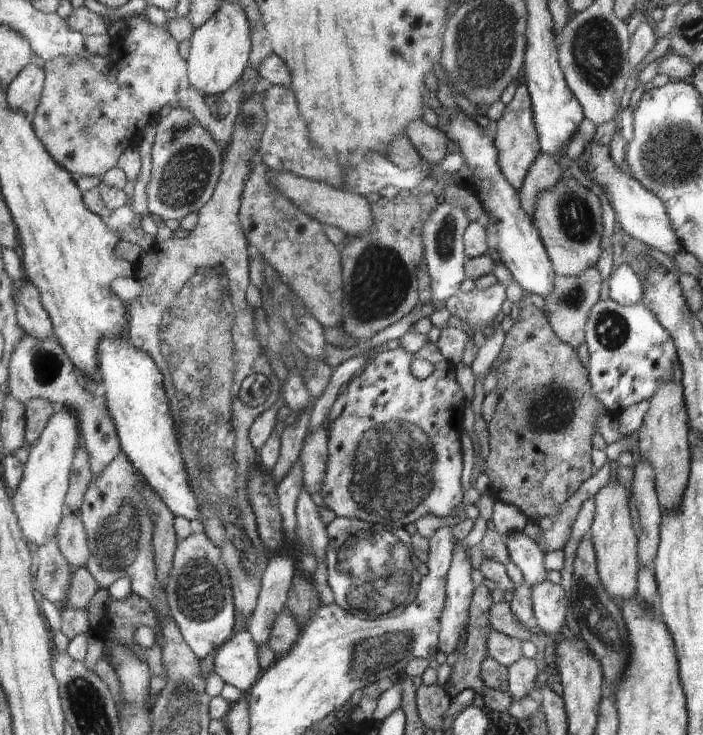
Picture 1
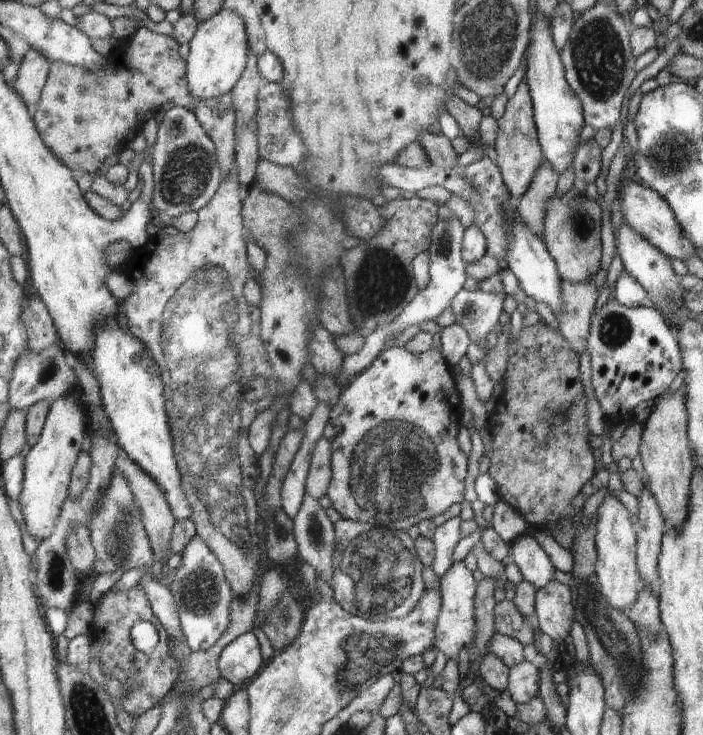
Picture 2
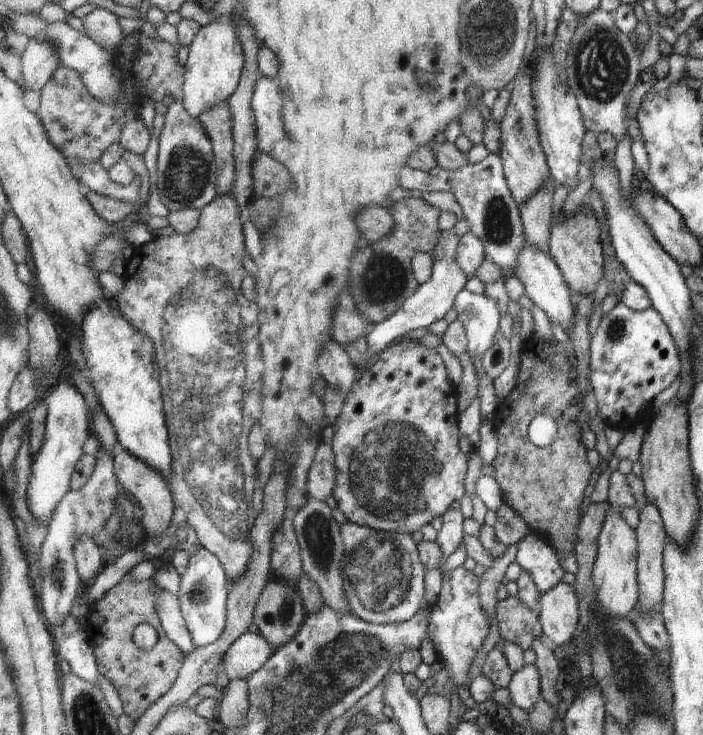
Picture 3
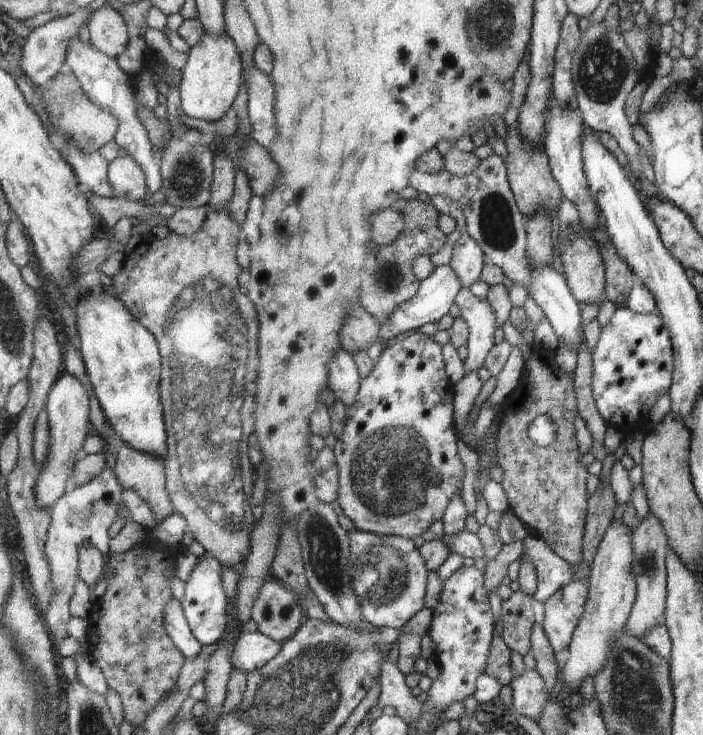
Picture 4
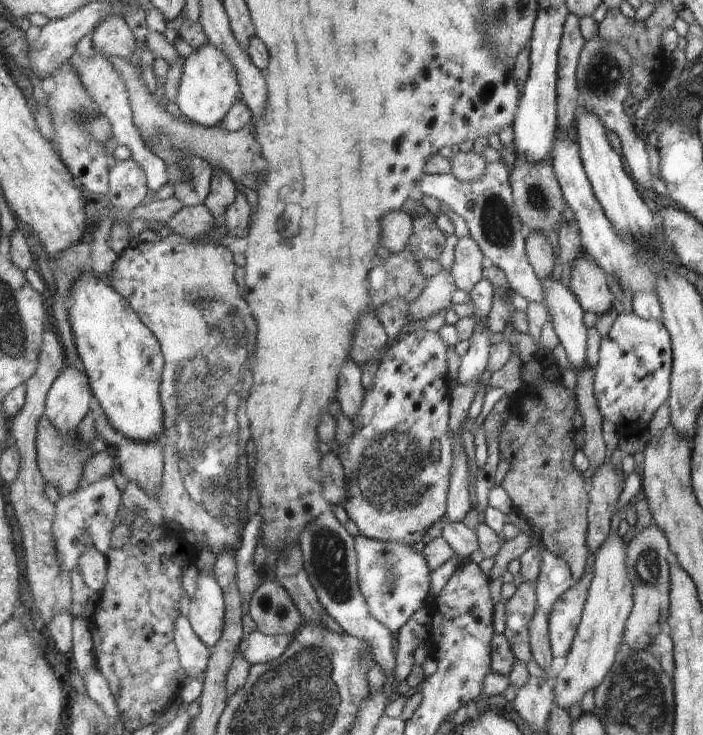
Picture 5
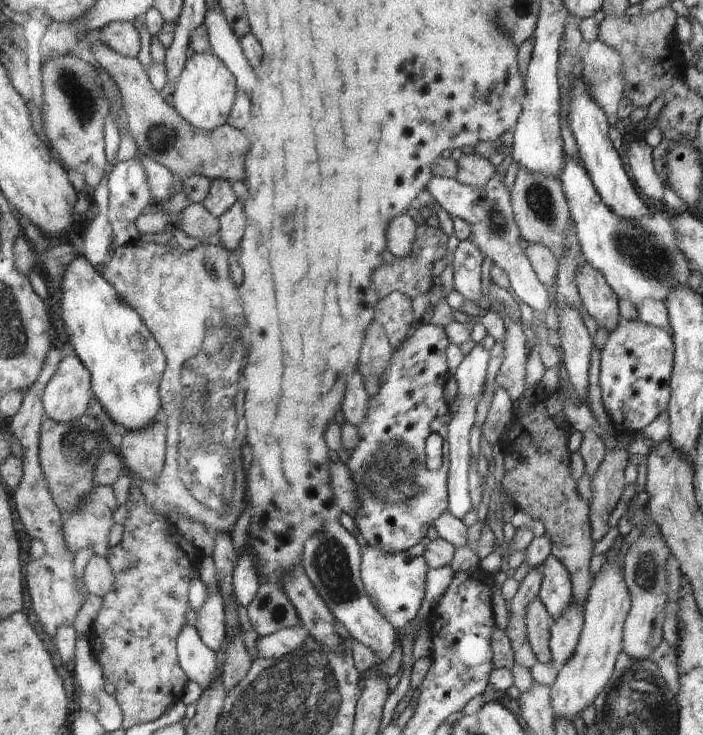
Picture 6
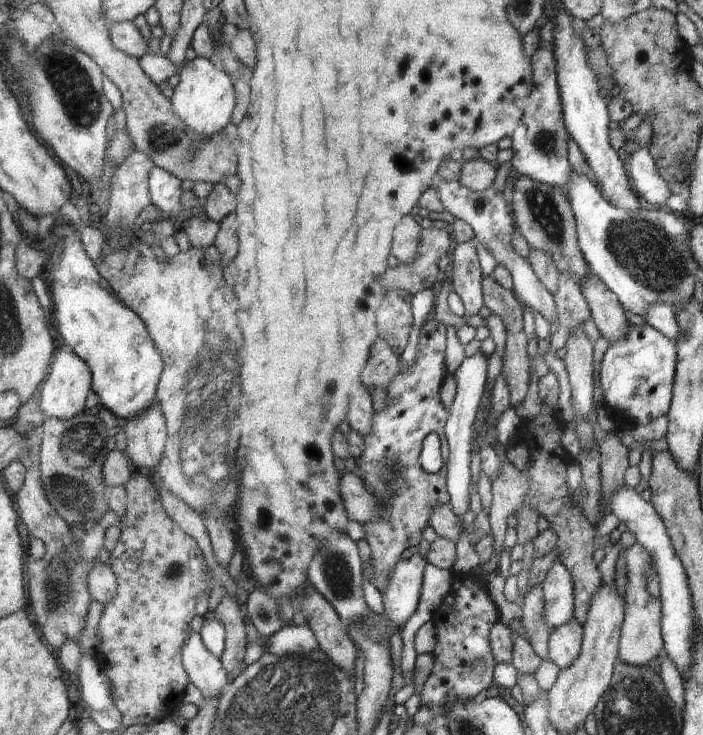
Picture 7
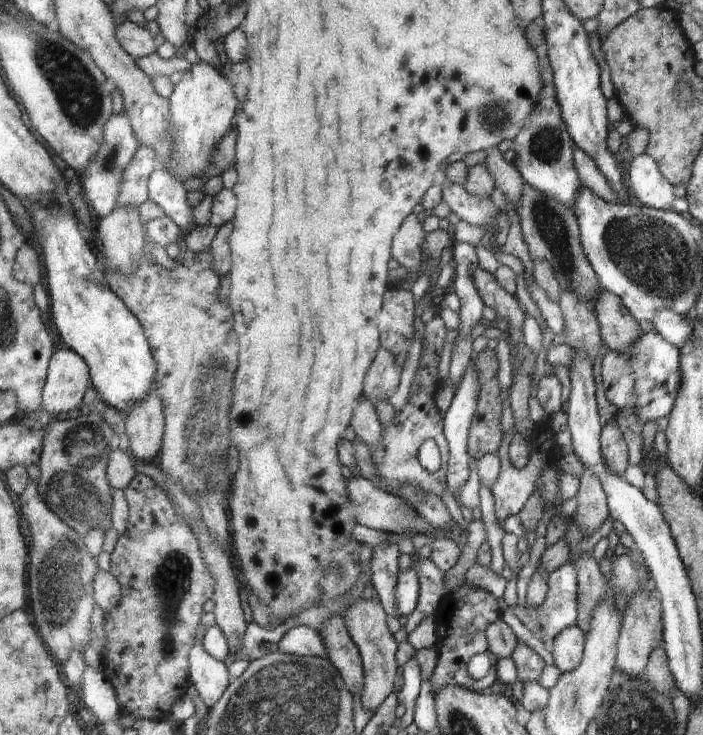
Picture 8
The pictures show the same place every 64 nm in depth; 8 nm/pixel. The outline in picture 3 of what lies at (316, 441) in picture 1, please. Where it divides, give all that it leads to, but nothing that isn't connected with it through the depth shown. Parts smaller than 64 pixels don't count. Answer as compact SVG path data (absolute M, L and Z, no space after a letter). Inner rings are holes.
M320 442L306 482L307 492L315 500L326 501L333 494L336 483L335 457L330 445Z

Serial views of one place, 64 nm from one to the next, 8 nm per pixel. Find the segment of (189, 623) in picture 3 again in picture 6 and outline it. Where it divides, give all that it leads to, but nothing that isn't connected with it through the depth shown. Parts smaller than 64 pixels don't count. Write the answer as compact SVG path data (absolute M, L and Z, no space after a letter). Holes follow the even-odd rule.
M208 589L208 600L204 607L196 612L195 630L199 632L208 649L218 653L227 640L226 603L221 594Z

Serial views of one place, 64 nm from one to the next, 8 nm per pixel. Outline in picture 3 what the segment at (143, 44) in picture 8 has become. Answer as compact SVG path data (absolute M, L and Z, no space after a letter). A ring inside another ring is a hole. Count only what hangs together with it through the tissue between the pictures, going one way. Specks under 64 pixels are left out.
M95 9L84 19L84 24L87 34L110 53L113 53L112 48L116 48L124 38L118 18L108 10Z

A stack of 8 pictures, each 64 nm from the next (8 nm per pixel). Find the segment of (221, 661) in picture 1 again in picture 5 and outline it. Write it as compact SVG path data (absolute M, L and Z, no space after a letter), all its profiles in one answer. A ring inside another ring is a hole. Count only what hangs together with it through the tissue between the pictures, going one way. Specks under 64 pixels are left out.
M256 631L242 640L239 648L241 654L252 666L279 658L287 650L293 638L294 636L288 634L264 635Z

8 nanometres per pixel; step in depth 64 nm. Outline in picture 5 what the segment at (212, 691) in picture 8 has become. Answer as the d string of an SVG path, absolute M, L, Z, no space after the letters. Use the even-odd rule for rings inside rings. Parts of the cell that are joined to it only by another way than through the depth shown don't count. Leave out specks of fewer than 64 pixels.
M182 615L176 620L175 646L178 648L180 667L187 672L188 679L202 681L211 658L211 650L203 644L189 620Z

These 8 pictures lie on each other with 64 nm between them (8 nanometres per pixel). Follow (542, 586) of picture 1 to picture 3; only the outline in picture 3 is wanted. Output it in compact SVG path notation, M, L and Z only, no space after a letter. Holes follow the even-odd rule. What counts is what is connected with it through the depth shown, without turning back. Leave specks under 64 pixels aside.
M565 583L557 585L546 595L540 596L539 606L541 607L541 610L538 612L539 630L550 638L552 643L554 643L554 647L560 647L573 642L575 634L578 631L580 619L579 601L575 587Z

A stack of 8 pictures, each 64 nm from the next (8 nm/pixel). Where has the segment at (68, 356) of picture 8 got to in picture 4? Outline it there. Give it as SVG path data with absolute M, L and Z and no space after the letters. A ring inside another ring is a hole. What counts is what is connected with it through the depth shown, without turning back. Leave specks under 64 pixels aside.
M65 372L50 394L46 410L51 416L53 446L51 458L47 466L42 467L39 481L38 494L43 507L49 509L54 507L72 489L76 464L87 456L84 443L91 427L90 402L92 402L92 396L88 394L87 389L80 378Z

